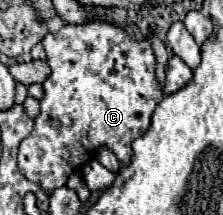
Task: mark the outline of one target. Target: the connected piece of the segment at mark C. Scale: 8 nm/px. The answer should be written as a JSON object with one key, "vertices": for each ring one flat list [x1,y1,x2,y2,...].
{"vertices":[[104,22,82,26,66,24,56,34,46,34,42,44,48,54,46,62,52,68,52,74,42,84,46,96,40,100,40,116,34,120,34,132,20,144,18,166,28,180,40,184,46,192,64,186,68,176,82,166,82,158,86,158,88,154,92,156,100,146,112,148,120,164,126,166,132,156,130,144,136,140,136,132,140,132,142,136,150,128,152,112,164,98,164,92,174,94,192,80,192,70,178,56,172,56,166,66,166,82,162,88,156,78,156,60,150,42,134,42,122,28]]}

